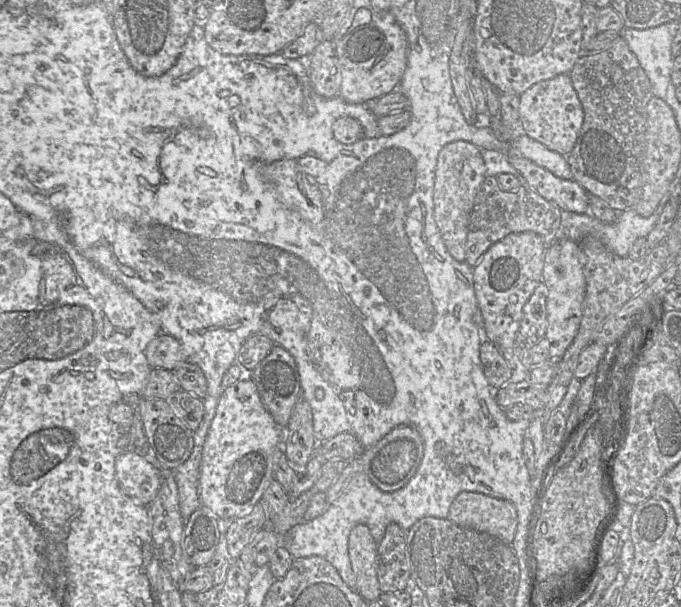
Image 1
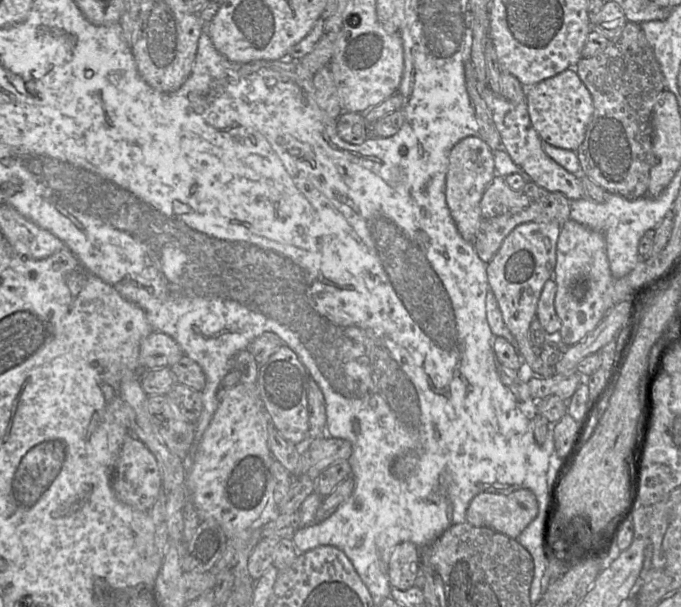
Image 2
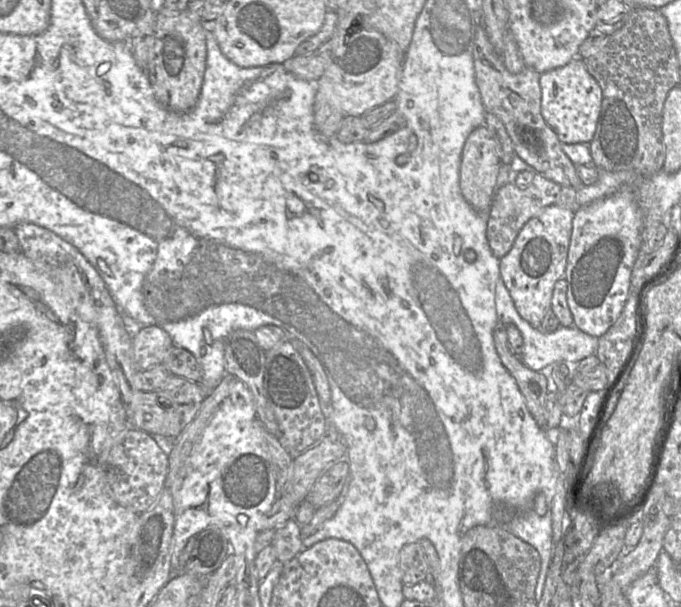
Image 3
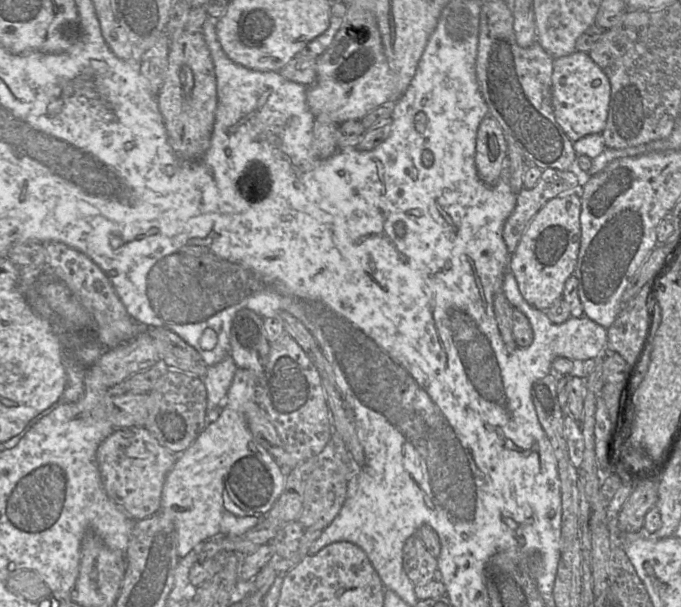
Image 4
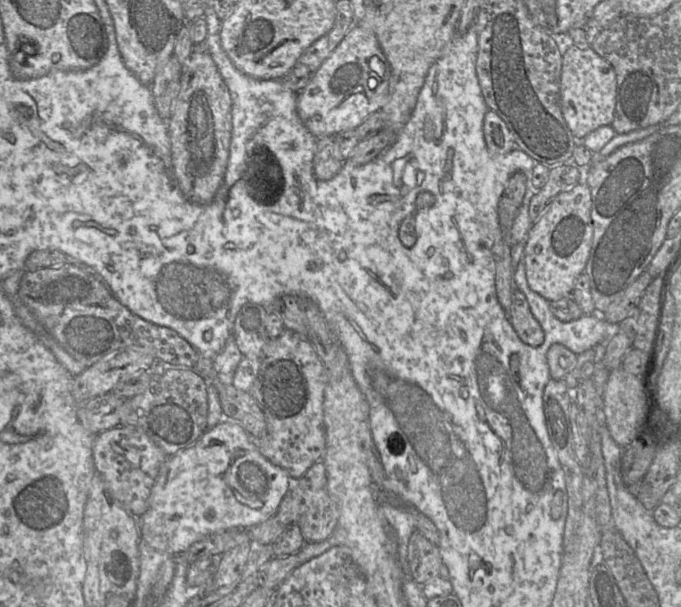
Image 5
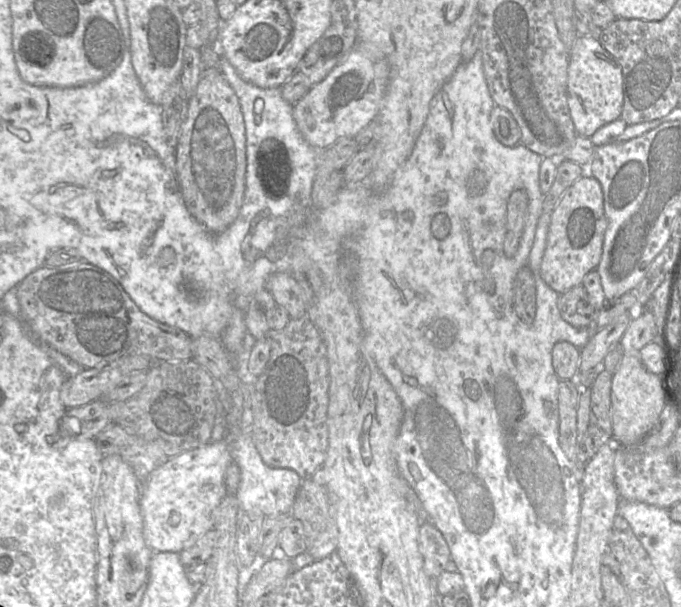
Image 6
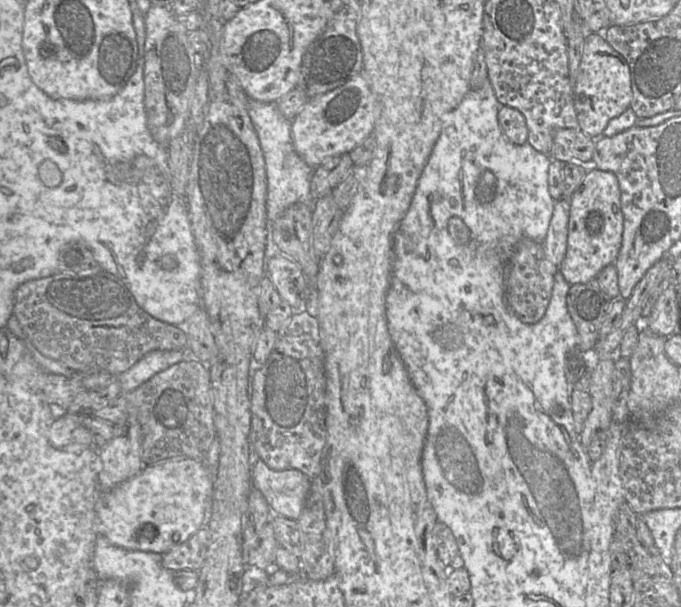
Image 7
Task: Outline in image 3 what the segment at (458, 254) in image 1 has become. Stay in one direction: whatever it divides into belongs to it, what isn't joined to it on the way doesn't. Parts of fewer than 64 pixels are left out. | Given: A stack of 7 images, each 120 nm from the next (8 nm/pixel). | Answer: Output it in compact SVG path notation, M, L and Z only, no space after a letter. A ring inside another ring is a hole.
M482 124L468 136L461 154L459 187L466 202L477 212L487 213L497 190L497 178L501 167L498 145L488 128Z

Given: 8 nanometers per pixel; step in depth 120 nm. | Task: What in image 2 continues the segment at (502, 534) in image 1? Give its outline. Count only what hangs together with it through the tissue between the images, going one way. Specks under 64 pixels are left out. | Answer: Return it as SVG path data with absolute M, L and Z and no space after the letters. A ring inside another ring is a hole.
M528 489L510 494L483 492L471 500L466 511L466 522L517 539L538 512L537 498Z

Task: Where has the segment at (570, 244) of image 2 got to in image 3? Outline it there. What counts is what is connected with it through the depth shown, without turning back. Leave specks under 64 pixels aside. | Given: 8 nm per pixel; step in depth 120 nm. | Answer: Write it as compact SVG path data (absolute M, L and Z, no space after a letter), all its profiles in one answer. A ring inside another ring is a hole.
M621 189L575 211L563 278L567 282L567 303L573 326L586 334L599 338L618 320L630 293L631 274L639 255L643 226L643 212L630 189Z

